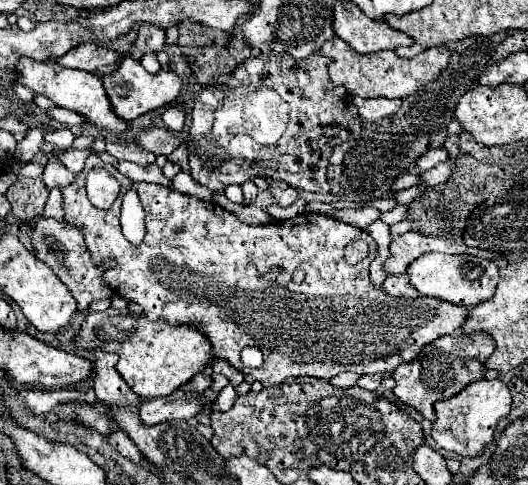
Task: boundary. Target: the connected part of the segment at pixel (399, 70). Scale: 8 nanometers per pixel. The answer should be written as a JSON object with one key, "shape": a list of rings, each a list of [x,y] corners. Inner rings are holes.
{"shape":[[[333,38],[323,44],[319,50],[321,56],[327,56],[331,60],[329,64],[329,78],[331,82],[345,86],[349,94],[361,96],[361,98],[405,98],[417,90],[421,90],[425,84],[433,82],[441,70],[447,66],[451,52],[445,46],[435,46],[425,50],[423,54],[415,58],[399,58],[395,52],[375,52],[375,54],[357,54],[345,40]]]}

